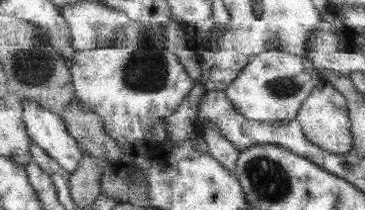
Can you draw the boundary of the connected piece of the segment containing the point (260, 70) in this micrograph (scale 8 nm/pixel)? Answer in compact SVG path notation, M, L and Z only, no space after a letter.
M273 49L251 57L248 66L225 92L232 105L246 118L262 122L291 121L297 118L304 102L324 81L324 74L308 56Z

